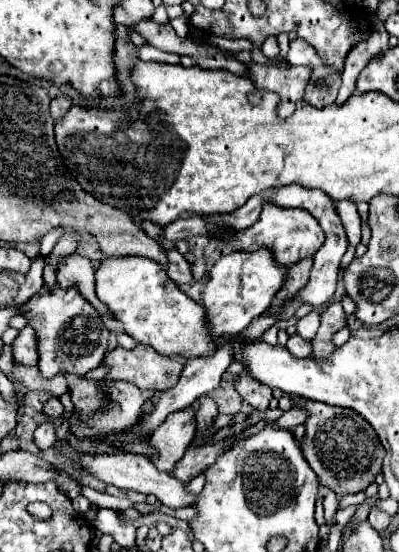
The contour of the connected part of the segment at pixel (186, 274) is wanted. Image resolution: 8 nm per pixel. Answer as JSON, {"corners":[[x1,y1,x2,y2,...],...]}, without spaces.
{"corners":[[166,250,166,258,168,258,168,268,166,268,166,274,170,280,174,280,176,284,190,284,194,278,192,278,192,272,190,272,190,264,184,260,184,256,178,252,178,250]]}

